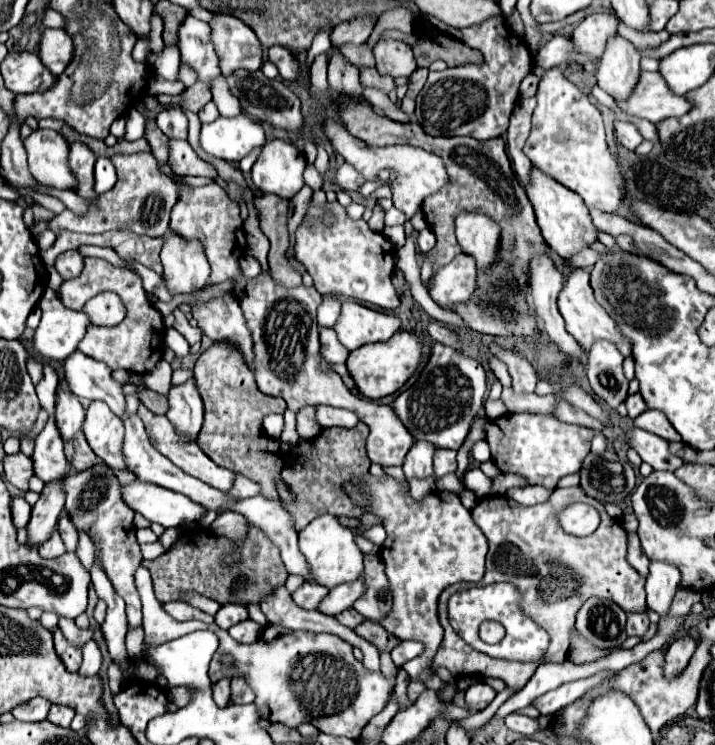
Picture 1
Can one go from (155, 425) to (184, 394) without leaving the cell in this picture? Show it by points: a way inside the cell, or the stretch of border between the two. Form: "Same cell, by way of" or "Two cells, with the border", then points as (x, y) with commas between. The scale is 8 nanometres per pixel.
Two cells, with the border (166, 415), (168, 417), (168, 420), (170, 420), (170, 422), (174, 425), (175, 433), (179, 435), (180, 438), (185, 438), (188, 442), (197, 441)

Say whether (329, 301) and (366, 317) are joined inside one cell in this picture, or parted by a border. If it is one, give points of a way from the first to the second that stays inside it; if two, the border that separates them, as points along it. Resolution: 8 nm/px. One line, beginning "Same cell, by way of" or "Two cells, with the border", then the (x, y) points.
Two cells, with the border (334, 329), (334, 326), (336, 326), (338, 320), (340, 319), (342, 300)

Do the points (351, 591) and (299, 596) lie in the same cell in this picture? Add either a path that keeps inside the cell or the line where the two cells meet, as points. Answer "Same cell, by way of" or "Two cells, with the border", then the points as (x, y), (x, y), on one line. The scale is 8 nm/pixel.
Two cells, with the border (318, 609), (318, 606), (322, 603), (322, 600), (328, 595), (329, 589)

